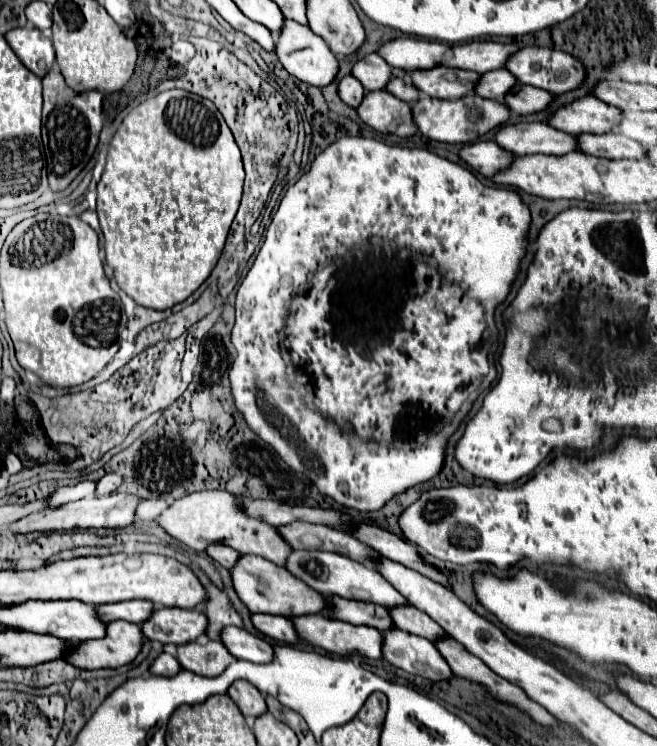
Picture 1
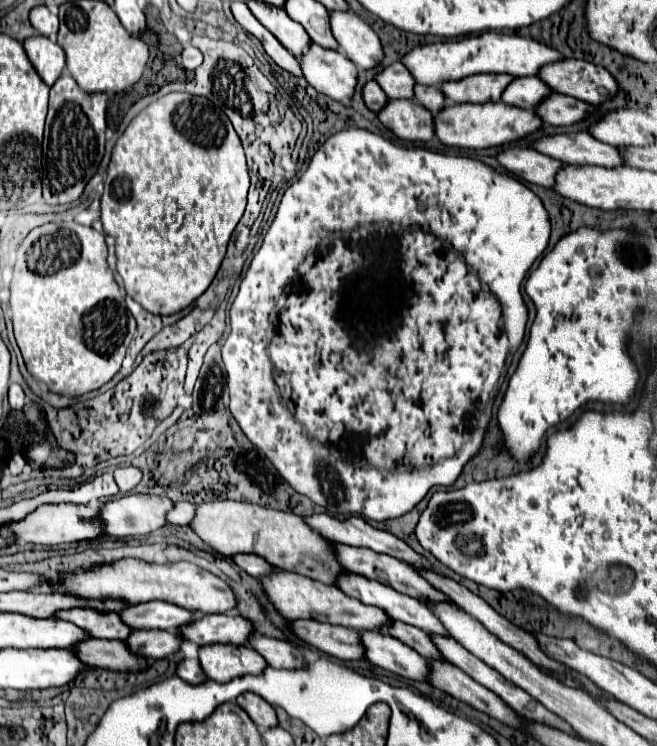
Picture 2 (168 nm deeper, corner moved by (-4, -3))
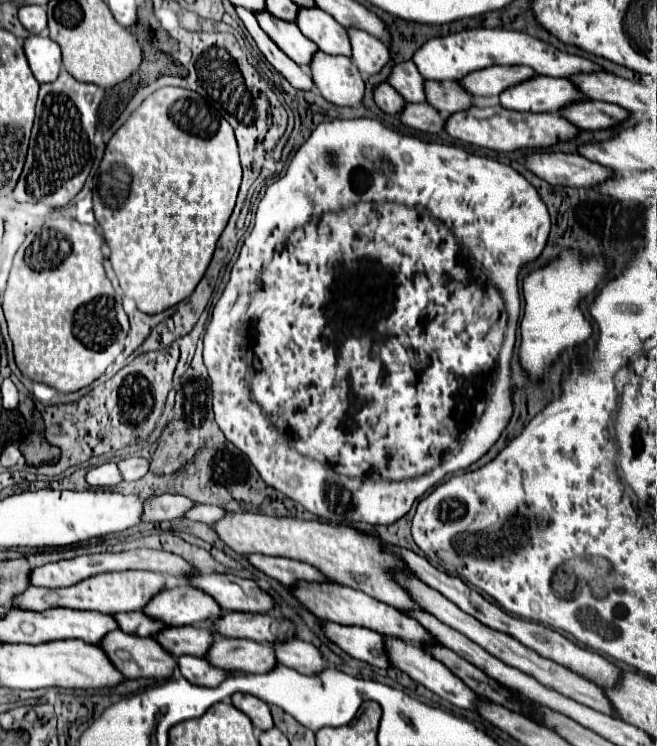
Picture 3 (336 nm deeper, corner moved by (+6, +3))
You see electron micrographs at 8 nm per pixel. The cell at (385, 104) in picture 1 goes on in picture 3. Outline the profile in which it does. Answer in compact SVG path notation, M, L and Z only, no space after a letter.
M407 103L407 107L401 113L401 121L419 131L439 133L445 131L447 119L439 115L439 111L433 109L429 103Z

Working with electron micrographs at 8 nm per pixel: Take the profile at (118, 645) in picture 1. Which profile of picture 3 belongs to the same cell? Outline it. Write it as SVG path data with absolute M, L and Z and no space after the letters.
M169 627L155 635L155 639L173 655L193 655L193 657L205 657L205 653L211 649L217 633L209 627Z

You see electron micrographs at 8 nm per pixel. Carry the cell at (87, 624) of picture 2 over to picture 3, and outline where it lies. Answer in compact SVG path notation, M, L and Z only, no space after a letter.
M131 611L131 613L117 613L113 615L119 623L119 629L129 633L129 635L137 635L137 637L151 637L153 633L159 633L161 629L165 629L167 625L163 621L157 621L153 617L149 617L143 611Z

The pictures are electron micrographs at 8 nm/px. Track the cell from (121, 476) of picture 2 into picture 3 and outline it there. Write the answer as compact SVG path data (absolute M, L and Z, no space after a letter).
M127 457L117 463L125 481L137 481L149 471L149 461L143 457Z

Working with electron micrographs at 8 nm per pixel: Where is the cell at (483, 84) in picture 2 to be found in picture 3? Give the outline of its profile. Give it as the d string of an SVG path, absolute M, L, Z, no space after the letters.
M493 65L477 73L469 73L461 83L475 97L495 97L505 89L533 79L537 73L529 67L501 67Z

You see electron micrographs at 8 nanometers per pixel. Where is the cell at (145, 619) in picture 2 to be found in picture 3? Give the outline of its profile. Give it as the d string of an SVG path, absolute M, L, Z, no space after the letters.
M189 581L163 589L143 611L173 627L211 623L223 615L223 609L213 601L213 597L201 593L201 589L193 589Z

